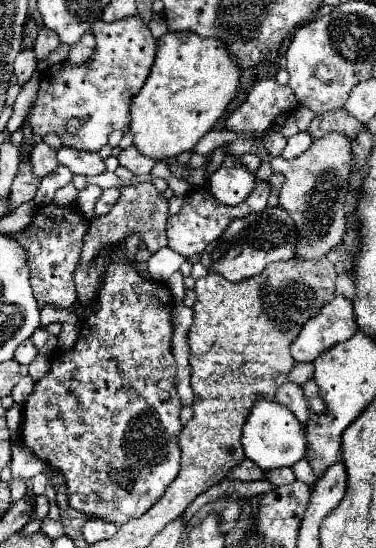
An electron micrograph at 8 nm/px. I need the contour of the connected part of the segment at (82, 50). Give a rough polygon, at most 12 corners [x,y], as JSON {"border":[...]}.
{"border":[[94,34],[70,48],[68,62],[82,66],[96,50]]}

